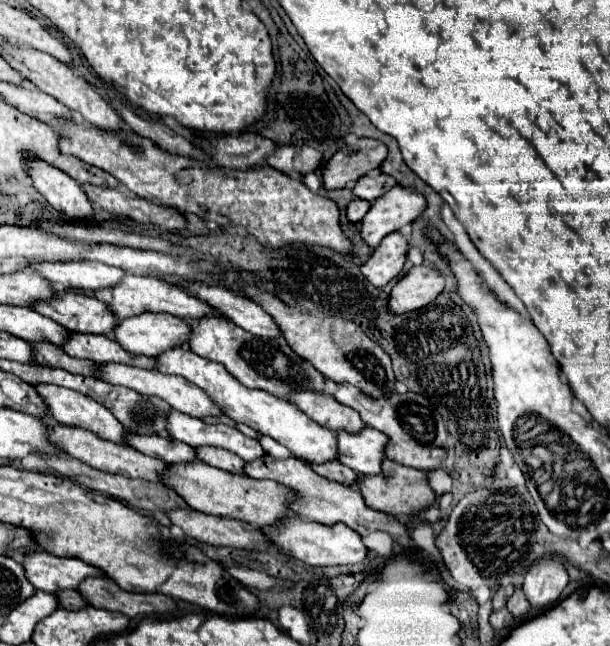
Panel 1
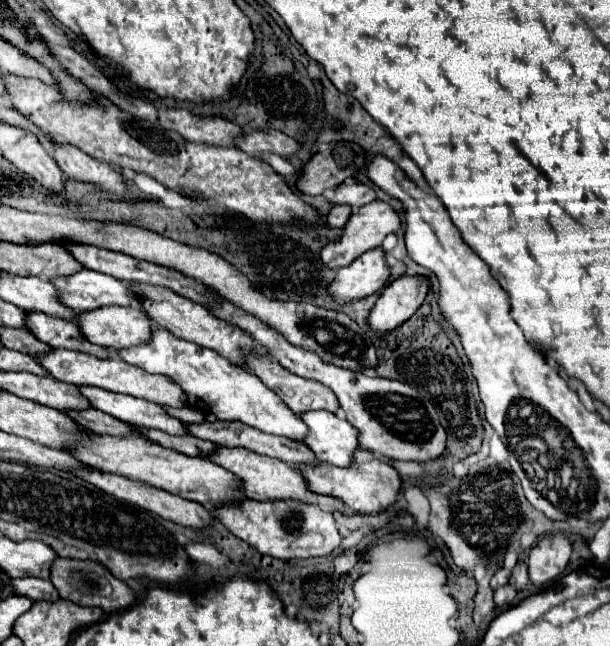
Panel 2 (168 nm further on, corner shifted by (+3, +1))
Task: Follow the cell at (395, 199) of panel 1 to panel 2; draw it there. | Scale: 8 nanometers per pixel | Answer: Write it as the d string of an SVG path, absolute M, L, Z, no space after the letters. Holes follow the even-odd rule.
M369 202L361 208L357 208L351 218L347 220L347 224L343 226L343 234L327 244L325 248L321 248L321 262L325 264L325 268L341 268L341 266L349 266L355 258L359 258L363 252L369 252L373 248L379 248L383 238L391 232L395 232L401 226L399 214L385 202Z

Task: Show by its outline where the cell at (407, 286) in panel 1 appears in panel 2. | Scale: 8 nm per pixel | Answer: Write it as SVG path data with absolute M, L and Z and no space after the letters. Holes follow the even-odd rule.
M401 276L387 284L369 314L369 328L375 336L385 336L385 332L399 328L409 320L415 310L423 304L427 296L427 284L419 276Z

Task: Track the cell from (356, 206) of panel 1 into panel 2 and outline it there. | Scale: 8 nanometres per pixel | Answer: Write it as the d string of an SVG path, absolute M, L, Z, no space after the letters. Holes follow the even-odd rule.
M337 204L327 214L327 226L329 228L343 228L349 216L351 216L351 208L349 206L343 206L343 204Z

